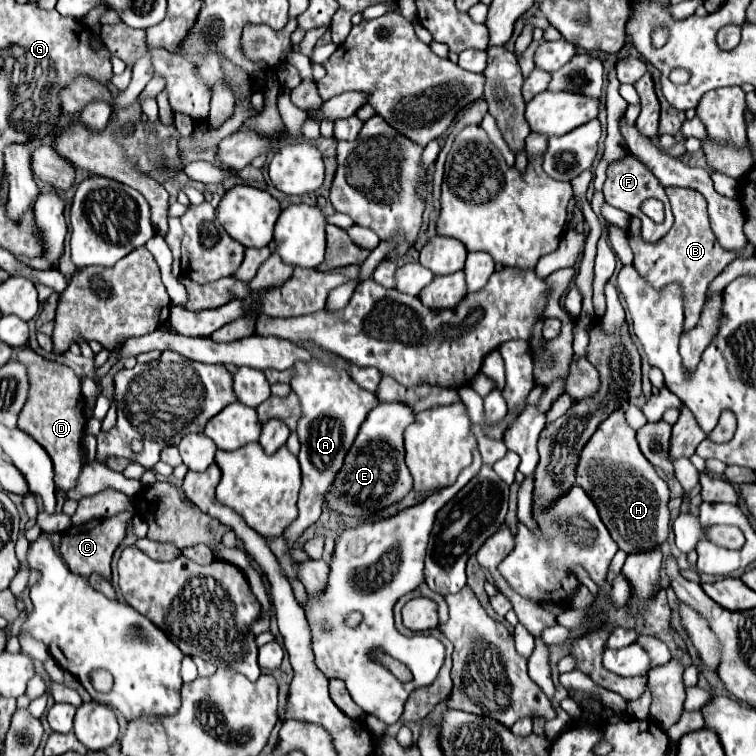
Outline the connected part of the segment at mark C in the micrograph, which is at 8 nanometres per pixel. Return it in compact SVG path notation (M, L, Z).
M122 511L116 513L112 517L102 517L102 519L92 519L84 525L72 525L62 533L60 539L60 555L66 561L68 569L72 573L90 577L92 573L102 575L106 581L112 581L110 575L110 561L112 561L112 553L116 551L116 547L120 545L120 541L126 537L126 529L132 523L132 513L130 511Z

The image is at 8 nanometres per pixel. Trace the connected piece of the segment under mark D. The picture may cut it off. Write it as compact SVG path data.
M30 347L18 351L18 361L28 365L28 375L30 375L30 397L20 413L18 427L24 429L24 433L28 433L32 439L36 439L50 455L56 473L54 477L56 489L70 491L76 487L78 477L86 465L82 437L88 419L84 413L80 377L68 365L44 359L38 353L34 353Z

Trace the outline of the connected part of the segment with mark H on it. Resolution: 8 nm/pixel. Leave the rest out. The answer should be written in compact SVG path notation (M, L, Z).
M624 407L612 411L584 447L578 465L578 485L584 487L596 503L600 517L618 547L626 553L646 553L658 549L670 535L670 491L666 481L642 455L636 443L636 431L626 423L624 411Z

